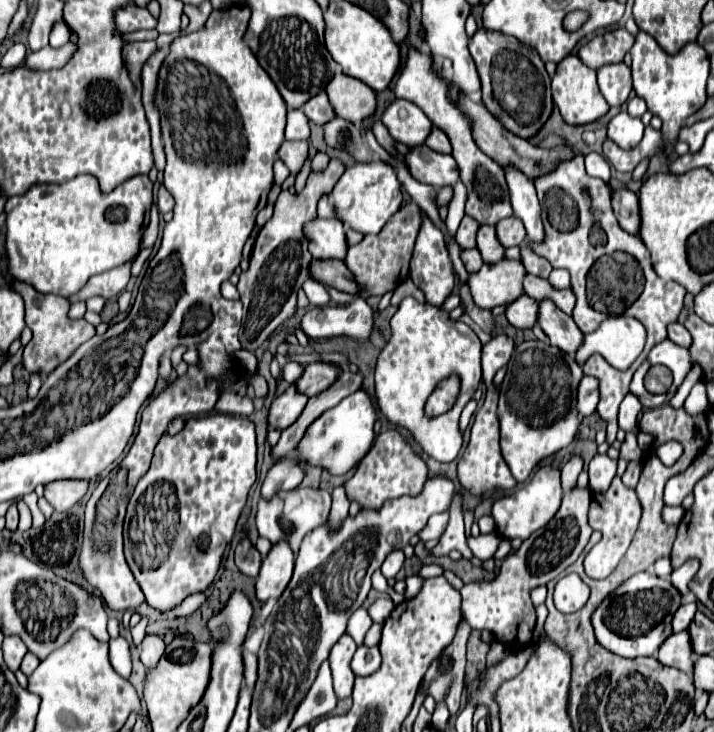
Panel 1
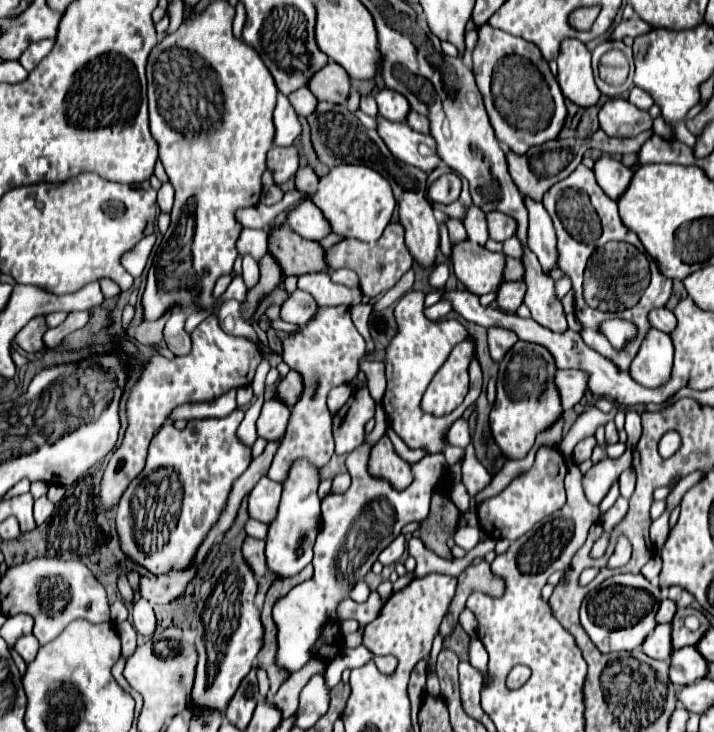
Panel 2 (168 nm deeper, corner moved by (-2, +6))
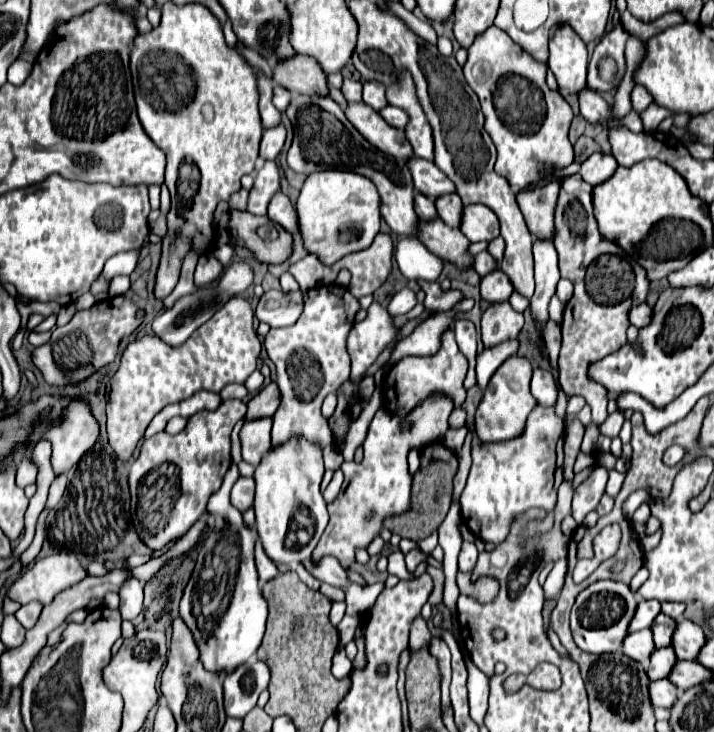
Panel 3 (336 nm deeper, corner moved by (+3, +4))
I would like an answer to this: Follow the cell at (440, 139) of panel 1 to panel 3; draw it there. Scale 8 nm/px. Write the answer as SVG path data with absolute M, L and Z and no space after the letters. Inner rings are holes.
M387 105L387 107L381 109L379 113L381 113L381 117L383 117L389 125L393 125L393 127L397 127L397 129L405 129L405 125L409 123L409 115L407 115L403 109L397 109L397 107L393 107L393 105Z

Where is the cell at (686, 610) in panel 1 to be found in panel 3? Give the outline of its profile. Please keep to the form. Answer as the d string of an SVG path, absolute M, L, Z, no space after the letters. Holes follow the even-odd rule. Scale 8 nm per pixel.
M647 599L639 601L639 607L637 607L637 613L629 625L629 631L633 633L633 631L641 631L641 629L651 627L655 617L661 613L659 605L661 605L659 601L647 601Z

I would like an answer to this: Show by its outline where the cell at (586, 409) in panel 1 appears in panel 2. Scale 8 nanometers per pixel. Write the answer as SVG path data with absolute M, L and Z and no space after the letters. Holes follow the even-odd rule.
M556 371L554 383L560 393L562 409L572 409L586 391L586 373L582 371Z

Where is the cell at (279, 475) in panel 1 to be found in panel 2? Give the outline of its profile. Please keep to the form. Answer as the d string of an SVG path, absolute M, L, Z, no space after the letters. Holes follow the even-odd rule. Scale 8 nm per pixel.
M348 305L336 307L318 307L310 323L300 327L296 333L290 333L282 339L282 361L300 373L304 389L300 401L292 407L290 421L284 433L284 439L278 445L278 451L272 459L268 477L272 481L286 479L286 467L290 467L290 459L298 459L306 455L316 467L324 467L332 453L334 453L334 439L332 439L332 413L326 407L326 397L330 389L350 383L358 369L360 359L364 357L364 339L356 331L350 319Z

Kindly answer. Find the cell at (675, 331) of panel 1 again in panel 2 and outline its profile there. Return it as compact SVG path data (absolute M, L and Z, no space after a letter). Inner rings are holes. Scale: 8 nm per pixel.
M664 307L652 309L648 313L648 321L650 321L652 327L656 327L656 329L660 329L664 333L670 333L674 329L674 313L668 311L668 309L664 309Z

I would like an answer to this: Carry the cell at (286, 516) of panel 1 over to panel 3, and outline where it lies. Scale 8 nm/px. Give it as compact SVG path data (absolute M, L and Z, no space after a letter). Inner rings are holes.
M239 477L231 491L231 505L241 513L253 507L253 477Z

